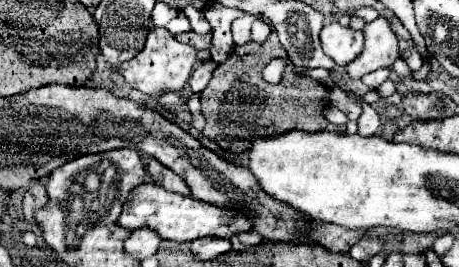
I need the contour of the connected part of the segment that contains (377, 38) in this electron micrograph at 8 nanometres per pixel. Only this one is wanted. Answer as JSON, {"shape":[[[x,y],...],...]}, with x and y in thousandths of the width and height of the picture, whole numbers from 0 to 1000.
{"shape":[[[821,64],[817,79],[800,86],[791,101],[791,131],[795,131],[791,199],[756,243],[756,281],[765,296],[786,296],[791,281],[826,251],[852,251],[856,228],[874,213],[865,184],[865,131],[856,124],[839,64]]]}

